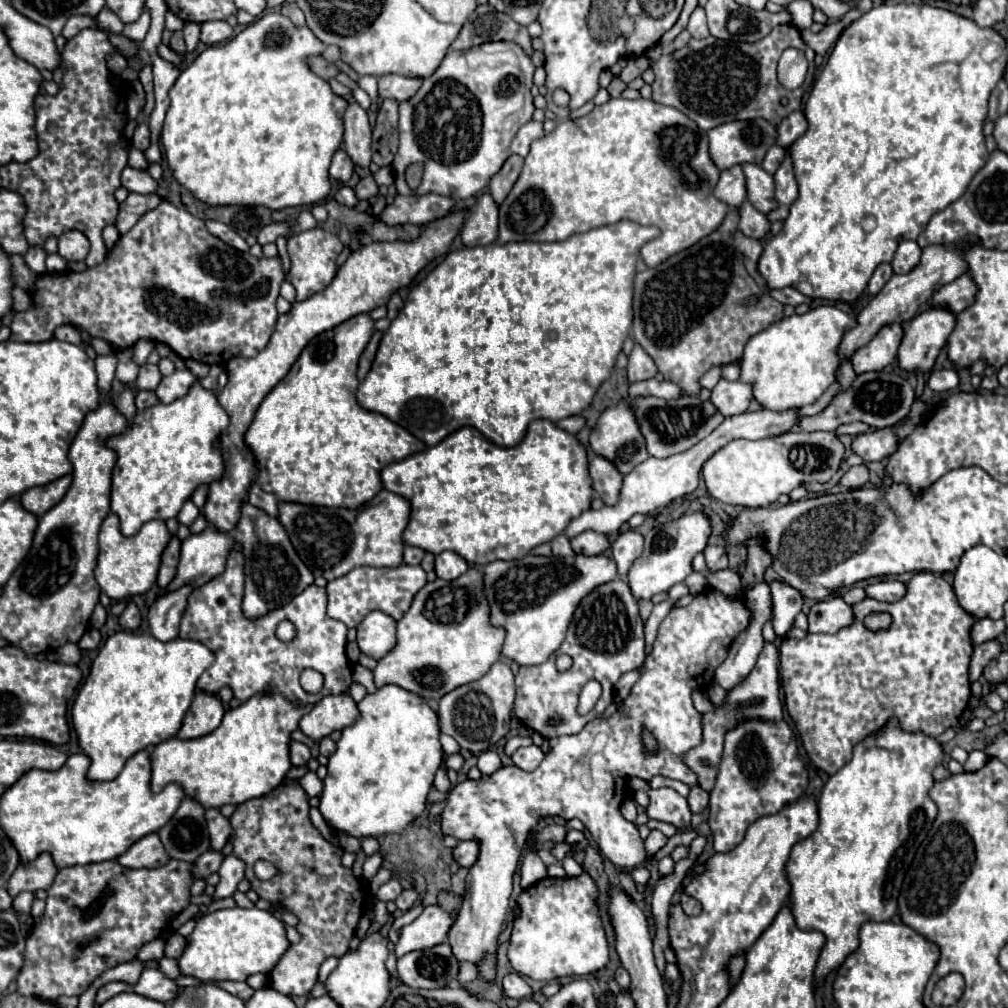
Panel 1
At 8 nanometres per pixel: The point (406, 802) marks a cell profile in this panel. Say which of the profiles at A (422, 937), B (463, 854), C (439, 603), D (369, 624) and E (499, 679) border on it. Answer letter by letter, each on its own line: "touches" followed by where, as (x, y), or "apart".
A: apart
B: apart
C: touches (410, 691)
D: apart
E: touches (439, 719)

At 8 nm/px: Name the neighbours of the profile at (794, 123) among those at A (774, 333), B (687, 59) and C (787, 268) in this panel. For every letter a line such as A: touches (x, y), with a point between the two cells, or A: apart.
A: apart
B: touches (787, 115)
C: touches (804, 132)

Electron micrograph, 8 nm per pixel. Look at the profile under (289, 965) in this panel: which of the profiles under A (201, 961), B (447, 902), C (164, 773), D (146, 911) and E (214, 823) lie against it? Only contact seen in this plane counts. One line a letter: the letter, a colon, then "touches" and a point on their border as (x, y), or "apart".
A: touches (279, 959)
B: apart
C: touches (262, 795)
D: apart
E: touches (230, 827)

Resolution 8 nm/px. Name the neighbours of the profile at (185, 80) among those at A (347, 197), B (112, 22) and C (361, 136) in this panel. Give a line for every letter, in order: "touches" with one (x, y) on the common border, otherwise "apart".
A: touches (341, 204)
B: apart
C: touches (343, 122)

